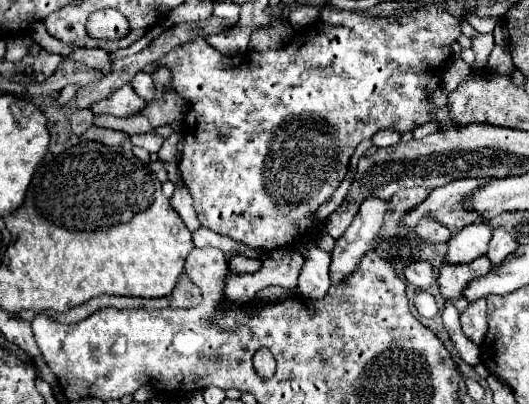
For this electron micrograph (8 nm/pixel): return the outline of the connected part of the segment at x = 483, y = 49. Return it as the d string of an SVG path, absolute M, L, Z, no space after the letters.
M477 34L475 38L473 38L473 46L471 46L471 50L475 52L475 58L477 58L477 66L479 68L483 68L485 66L485 62L487 62L487 56L491 54L491 50L493 50L493 34Z

